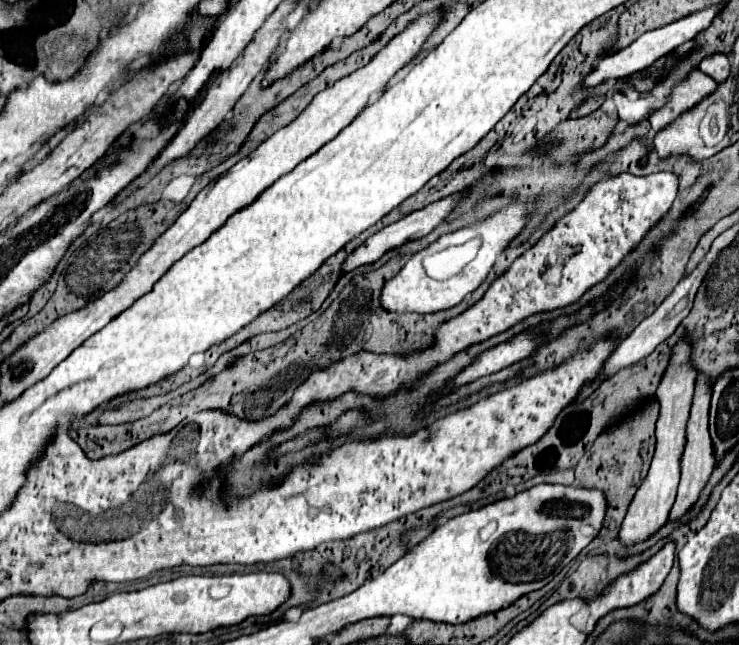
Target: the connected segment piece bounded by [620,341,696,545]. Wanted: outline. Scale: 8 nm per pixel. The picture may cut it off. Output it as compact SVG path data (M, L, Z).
M680 341L674 347L674 355L672 355L672 361L668 367L668 377L664 377L664 381L660 383L660 393L656 395L656 399L660 403L660 417L656 423L654 459L652 459L646 479L638 487L638 491L628 507L628 513L622 521L620 539L628 545L650 537L656 529L660 529L666 523L666 519L670 515L670 509L676 499L678 479L680 479L680 461L682 461L682 453L686 447L686 423L688 423L690 407L692 407L694 381L696 381L696 371L690 365L688 343Z

